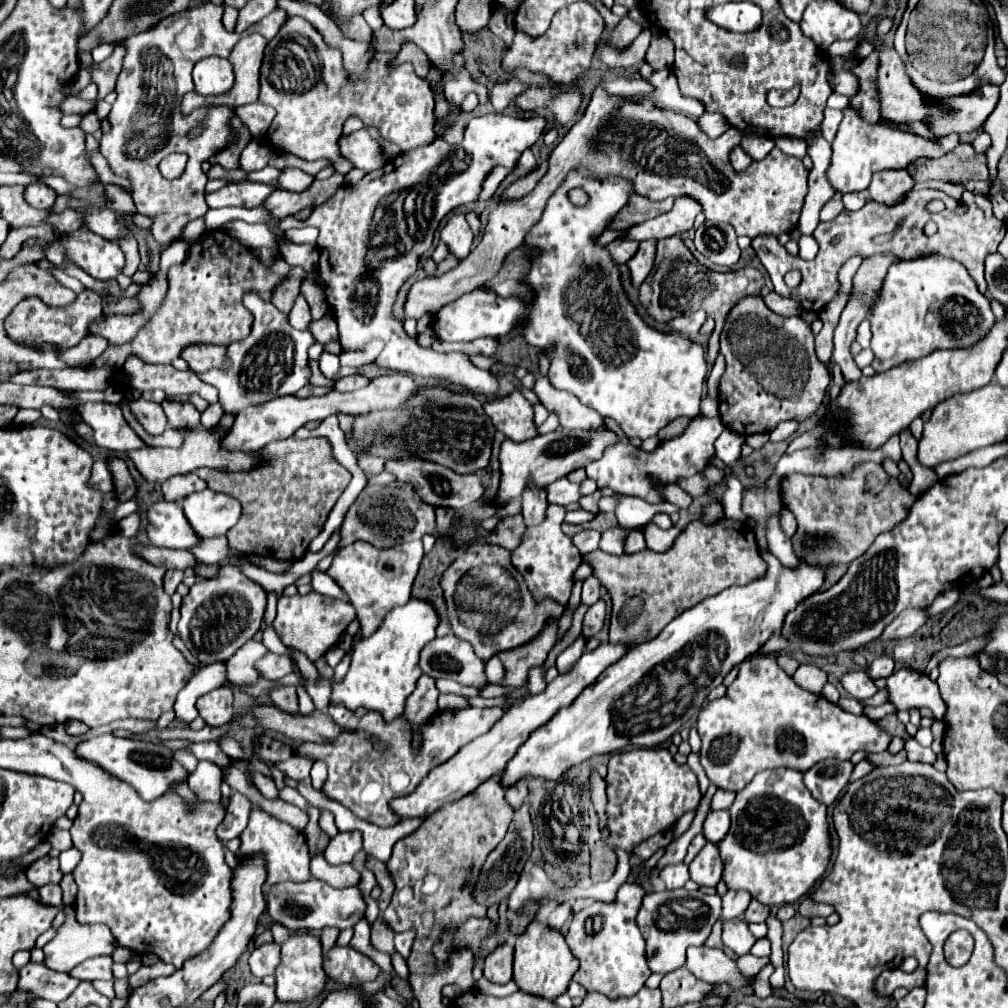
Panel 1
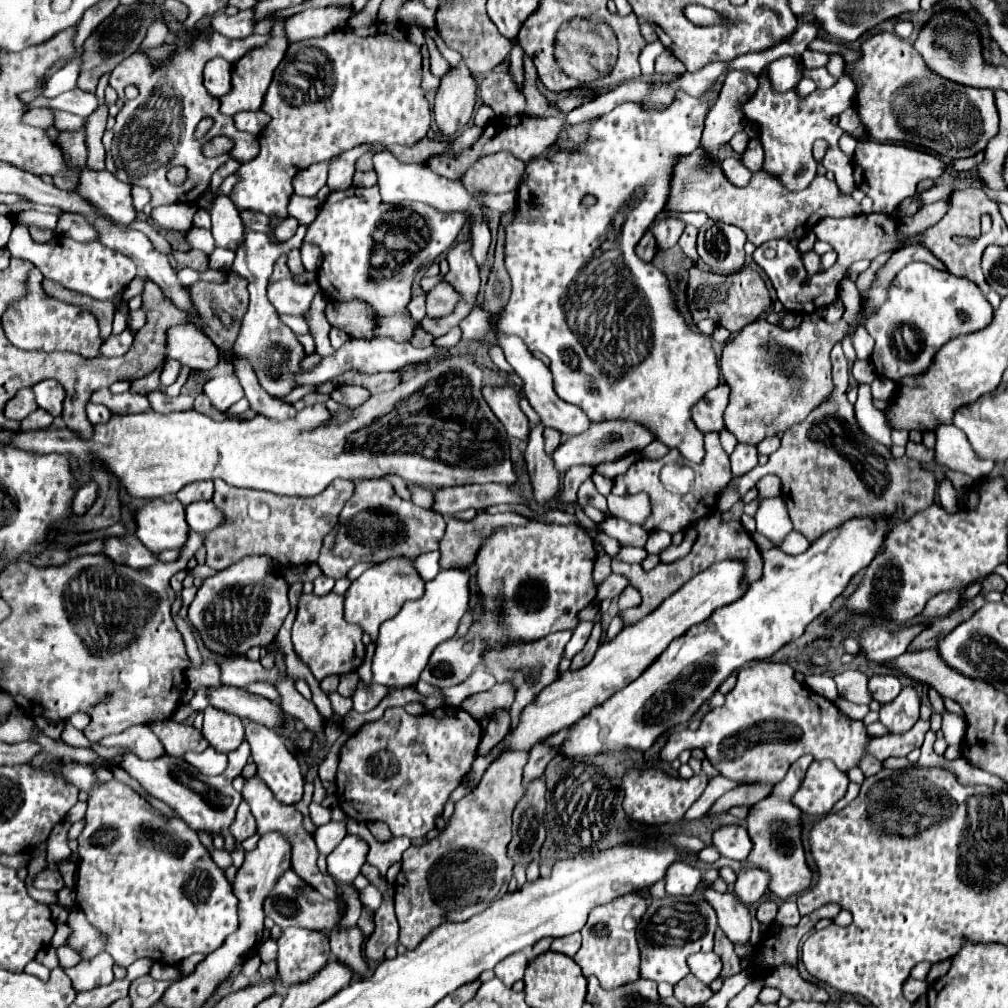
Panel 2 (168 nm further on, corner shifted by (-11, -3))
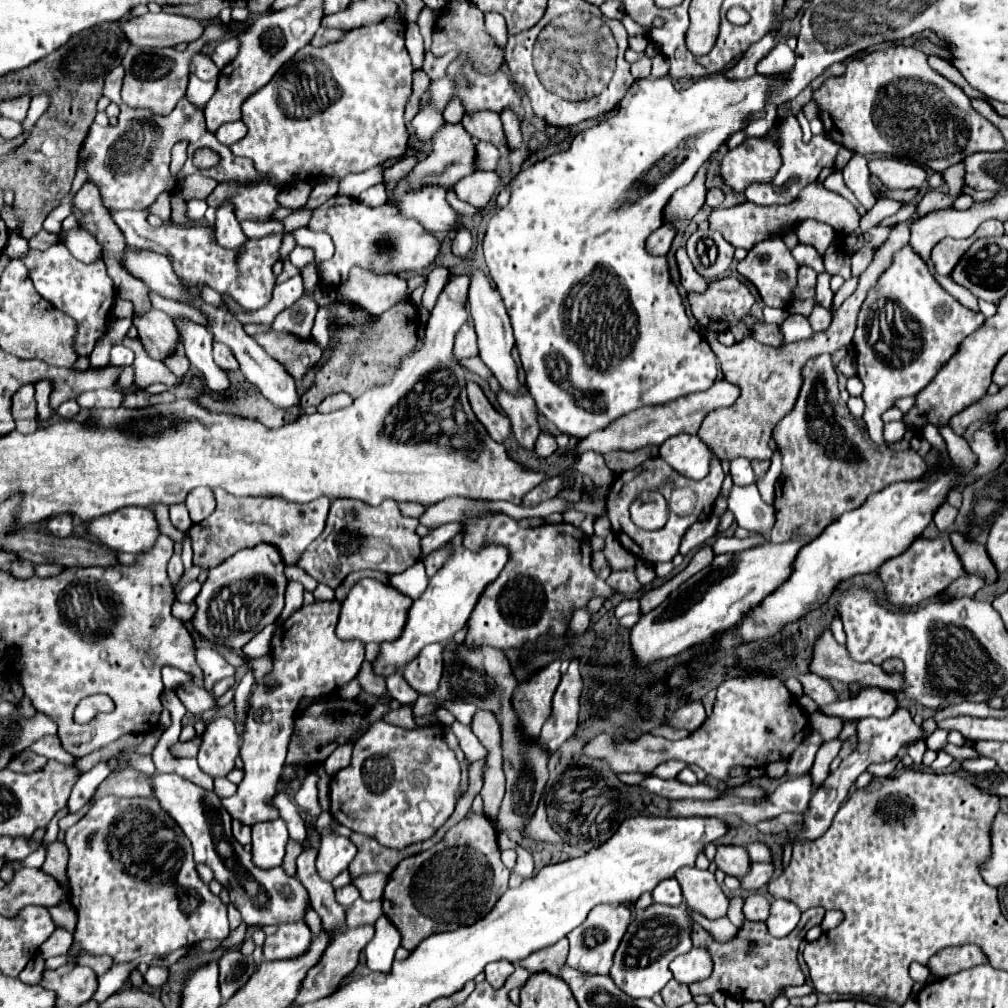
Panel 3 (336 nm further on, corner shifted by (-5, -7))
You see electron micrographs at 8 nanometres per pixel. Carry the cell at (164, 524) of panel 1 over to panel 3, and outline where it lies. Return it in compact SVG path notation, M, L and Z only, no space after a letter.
M135 506L91 520L85 530L89 538L105 544L107 548L131 554L147 552L159 536L159 526L153 512L149 508Z

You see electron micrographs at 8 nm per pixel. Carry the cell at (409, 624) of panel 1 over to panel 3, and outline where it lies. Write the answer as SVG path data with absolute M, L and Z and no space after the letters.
M483 544L481 550L477 552L461 550L451 554L449 560L429 580L427 590L413 602L401 638L395 642L381 644L381 654L373 664L373 670L381 676L389 676L401 670L409 660L413 660L423 646L453 638L453 634L467 624L483 590L493 580L497 580L497 574L501 574L501 568L505 568L507 562L509 562L509 550L501 544Z

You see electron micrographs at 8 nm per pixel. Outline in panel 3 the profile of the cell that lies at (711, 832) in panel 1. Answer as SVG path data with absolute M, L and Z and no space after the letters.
M719 846L715 864L719 866L719 870L723 870L725 874L735 876L735 878L745 876L745 872L749 872L749 868L751 868L749 854L741 846Z

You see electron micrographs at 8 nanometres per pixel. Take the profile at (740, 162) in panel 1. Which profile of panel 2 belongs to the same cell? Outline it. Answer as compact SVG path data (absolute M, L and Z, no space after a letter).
M725 158L723 162L721 162L721 168L723 168L723 172L725 172L725 176L735 184L735 186L745 186L749 180L751 180L751 176L753 176L753 172L743 164L743 160L741 158Z

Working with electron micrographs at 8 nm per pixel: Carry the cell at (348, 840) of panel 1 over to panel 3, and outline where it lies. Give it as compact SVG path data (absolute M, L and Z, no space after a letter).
M323 830L319 856L317 856L319 876L331 882L341 870L345 870L351 864L355 854L357 854L357 848L349 838L333 834L331 830Z

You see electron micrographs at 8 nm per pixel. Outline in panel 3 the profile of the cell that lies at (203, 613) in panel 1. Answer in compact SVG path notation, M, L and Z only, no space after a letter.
M257 544L253 550L241 550L217 568L209 570L209 578L203 584L197 602L197 614L193 618L195 628L213 644L227 648L243 648L257 632L273 624L285 606L285 562L273 544Z

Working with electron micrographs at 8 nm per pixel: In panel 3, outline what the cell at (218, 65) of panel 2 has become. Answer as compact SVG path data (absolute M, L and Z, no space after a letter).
M197 52L197 54L193 56L193 60L191 60L191 64L189 64L189 72L191 72L193 76L197 76L199 80L213 80L213 78L219 76L219 70L217 70L217 66L213 64L213 60L211 60L207 54L203 54L203 52Z

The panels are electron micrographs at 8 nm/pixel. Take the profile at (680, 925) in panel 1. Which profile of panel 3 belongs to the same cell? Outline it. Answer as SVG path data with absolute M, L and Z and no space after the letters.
M651 904L647 910L637 912L635 920L629 924L613 960L613 968L609 970L609 976L613 982L627 994L637 998L653 998L653 994L661 992L663 986L673 978L669 964L675 956L685 954L693 948L691 944L691 916L687 912L687 906L681 904L677 908L673 906L661 906Z

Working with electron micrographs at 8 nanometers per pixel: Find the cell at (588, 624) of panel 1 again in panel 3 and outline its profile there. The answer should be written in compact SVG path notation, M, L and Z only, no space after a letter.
M571 660L567 674L561 678L555 696L553 696L553 710L541 730L541 740L553 752L559 748L567 738L575 734L577 728L577 714L579 714L579 694L581 694L581 674L579 662Z

